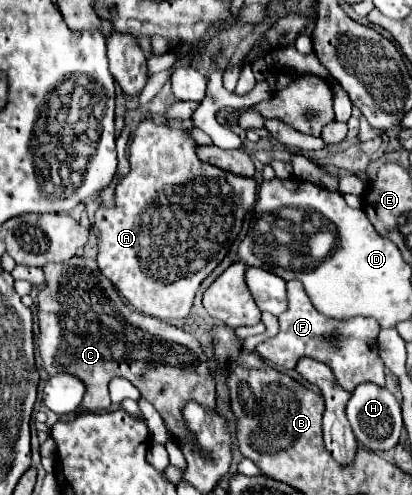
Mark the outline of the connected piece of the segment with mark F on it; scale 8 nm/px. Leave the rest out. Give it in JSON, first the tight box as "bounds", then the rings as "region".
{"bounds":[256,281,384,393],"region":[[[288,281],[288,311],[280,317],[280,333],[256,347],[262,359],[272,365],[294,369],[302,357],[312,357],[332,367],[338,383],[352,393],[356,385],[364,381],[372,381],[376,385],[384,385],[384,363],[376,349],[378,337],[378,321],[370,317],[352,317],[348,321],[334,321],[316,311],[310,303],[308,295],[300,281]]]}

